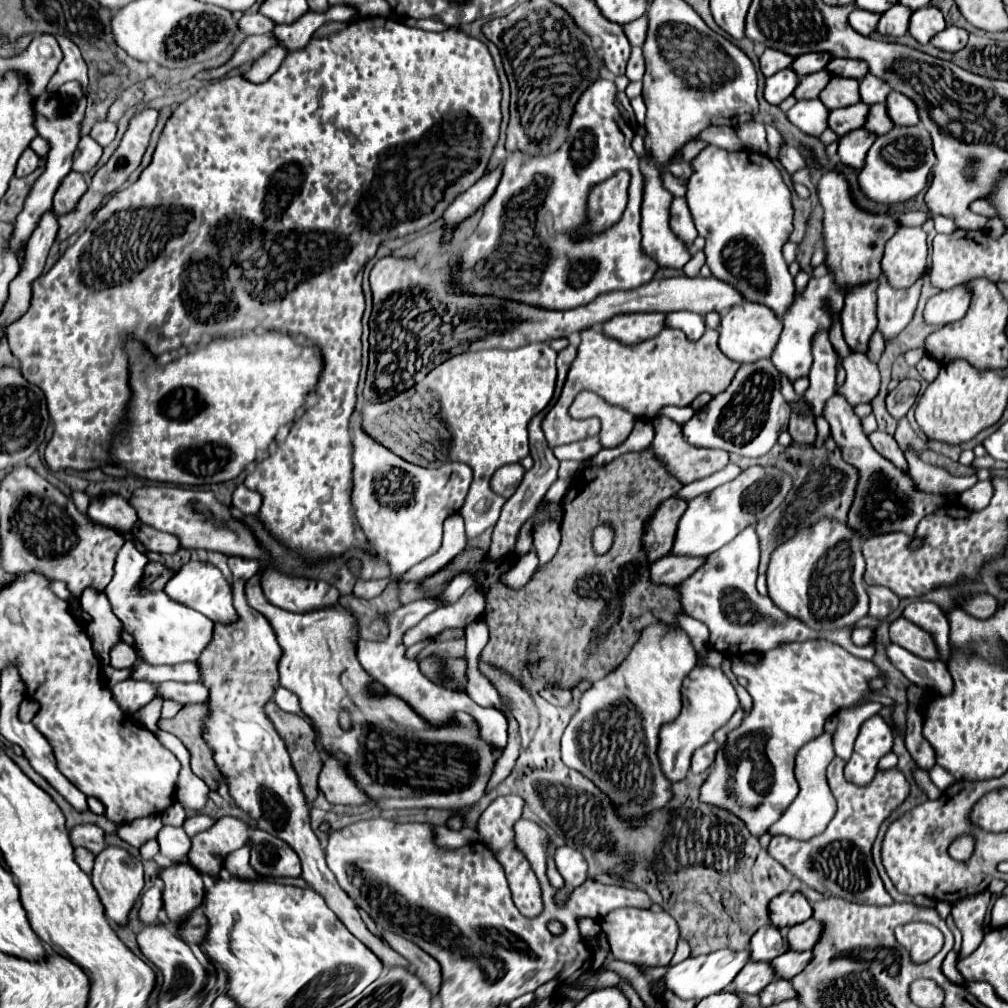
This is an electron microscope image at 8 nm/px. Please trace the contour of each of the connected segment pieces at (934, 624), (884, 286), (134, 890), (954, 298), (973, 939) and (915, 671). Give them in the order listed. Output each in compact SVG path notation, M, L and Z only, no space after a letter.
M912 600L908 606L904 606L902 616L914 622L916 626L924 628L926 632L932 632L932 638L938 650L938 658L948 660L948 654L950 654L948 620L938 604L932 604L928 600Z
M882 274L878 280L878 330L886 340L900 334L912 320L923 286L918 280L912 288L895 290L888 286L888 278Z
M108 846L106 850L102 850L96 856L96 864L92 870L92 884L98 892L98 898L102 900L102 906L106 910L106 916L118 924L118 926L126 926L128 924L128 914L134 908L136 900L142 894L144 888L144 868L142 862L134 856L130 856L124 848L112 848Z
M954 286L952 290L942 290L928 300L928 304L924 308L924 322L932 324L932 326L944 326L944 324L956 322L966 314L968 306L970 306L970 292L966 286Z
M984 890L984 892L978 892L976 896L966 896L952 906L954 922L956 922L956 926L960 926L960 930L964 934L964 942L962 942L962 950L960 950L958 958L970 956L980 946L980 942L984 938L982 922L984 922L988 904L990 904L990 892Z
M886 644L886 656L912 684L936 690L938 694L952 692L952 678L944 668L944 662L920 660L896 644Z

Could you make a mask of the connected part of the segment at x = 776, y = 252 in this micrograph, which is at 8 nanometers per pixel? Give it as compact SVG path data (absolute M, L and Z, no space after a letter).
M706 146L692 160L686 200L696 230L706 240L706 264L712 274L740 288L748 302L764 304L784 318L796 292L794 278L782 258L782 246L792 232L792 194L774 162L752 150L726 152Z

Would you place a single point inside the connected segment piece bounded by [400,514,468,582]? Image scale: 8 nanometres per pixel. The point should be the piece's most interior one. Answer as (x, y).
(454, 541)

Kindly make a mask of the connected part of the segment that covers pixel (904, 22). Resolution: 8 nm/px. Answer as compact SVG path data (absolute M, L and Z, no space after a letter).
M894 4L892 8L888 8L888 12L884 12L880 16L878 22L878 32L880 34L890 34L890 36L904 36L908 32L908 18L910 18L912 10L904 8L902 4Z

